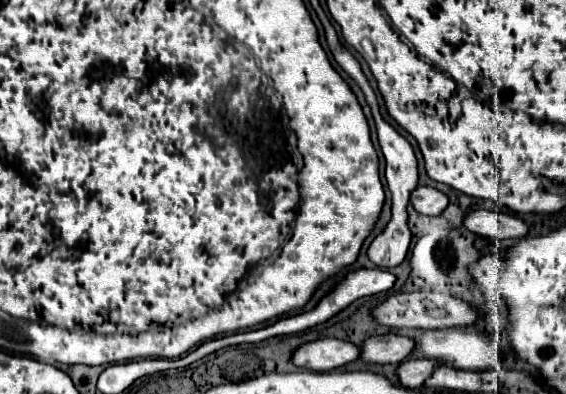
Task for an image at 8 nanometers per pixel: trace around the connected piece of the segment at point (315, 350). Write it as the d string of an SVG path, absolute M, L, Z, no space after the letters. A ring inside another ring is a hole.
M321 338L297 348L293 354L293 364L315 372L329 372L349 362L355 362L359 356L361 348L355 346L353 342L337 338Z

